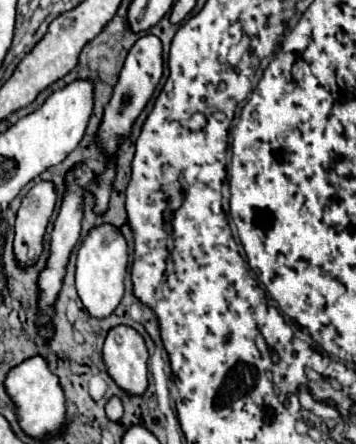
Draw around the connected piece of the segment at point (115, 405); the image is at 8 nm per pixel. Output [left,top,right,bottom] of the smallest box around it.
[107,397,123,421]

